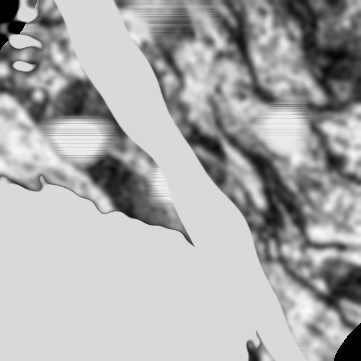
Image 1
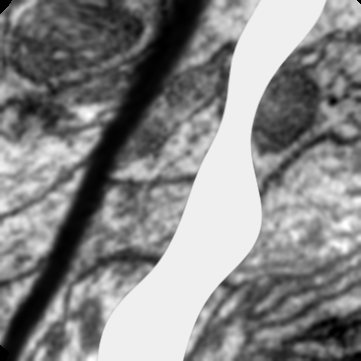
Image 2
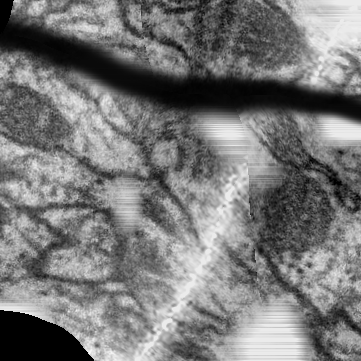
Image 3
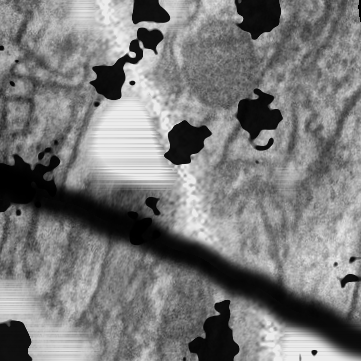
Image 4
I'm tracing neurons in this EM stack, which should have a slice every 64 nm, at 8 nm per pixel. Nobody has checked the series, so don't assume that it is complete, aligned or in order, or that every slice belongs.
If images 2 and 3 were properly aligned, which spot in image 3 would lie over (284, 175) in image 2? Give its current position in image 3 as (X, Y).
(238, 272)

